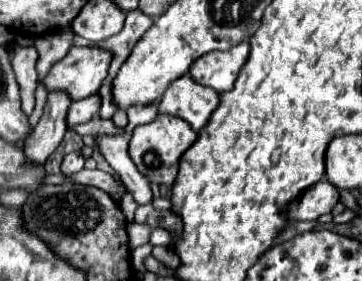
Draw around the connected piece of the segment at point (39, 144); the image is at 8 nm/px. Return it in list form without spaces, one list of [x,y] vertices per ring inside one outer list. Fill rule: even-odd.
[[[48,93],[48,101],[44,105],[44,113],[34,127],[34,133],[24,145],[24,153],[28,159],[36,163],[44,163],[48,155],[60,145],[66,133],[66,113],[70,109],[70,97],[66,93]]]

